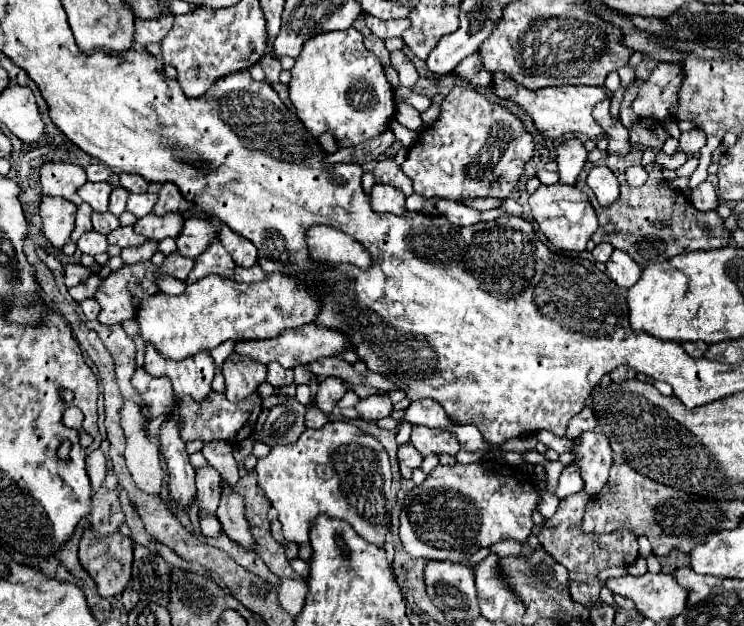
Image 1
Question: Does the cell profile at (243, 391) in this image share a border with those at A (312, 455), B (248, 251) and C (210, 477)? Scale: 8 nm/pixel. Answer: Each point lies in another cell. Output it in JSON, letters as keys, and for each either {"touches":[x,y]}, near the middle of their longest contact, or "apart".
{"A":"apart","B":"apart","C":"apart"}

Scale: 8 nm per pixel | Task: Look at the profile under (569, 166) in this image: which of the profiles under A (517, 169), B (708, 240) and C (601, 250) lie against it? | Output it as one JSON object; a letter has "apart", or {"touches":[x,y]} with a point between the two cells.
{"A":"apart","B":{"touches":[579,174]},"C":"apart"}

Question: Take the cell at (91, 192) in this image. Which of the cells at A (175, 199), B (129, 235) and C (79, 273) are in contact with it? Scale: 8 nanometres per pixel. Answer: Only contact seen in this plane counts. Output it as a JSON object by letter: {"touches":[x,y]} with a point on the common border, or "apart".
{"A":"apart","B":"apart","C":"apart"}

